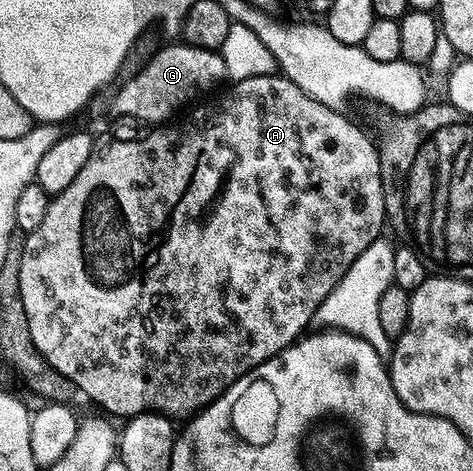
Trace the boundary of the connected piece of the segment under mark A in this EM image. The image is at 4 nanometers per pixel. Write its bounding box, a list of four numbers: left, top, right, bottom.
[18,74,386,418]

